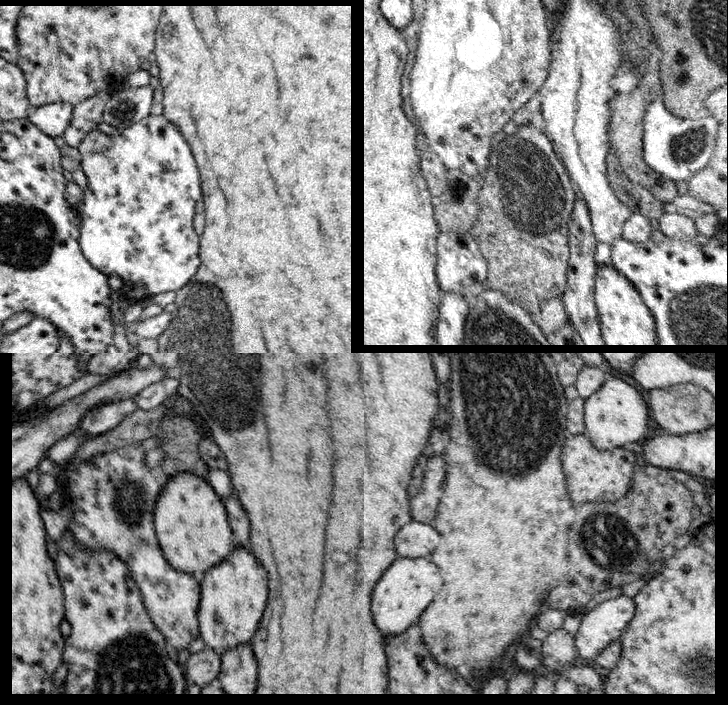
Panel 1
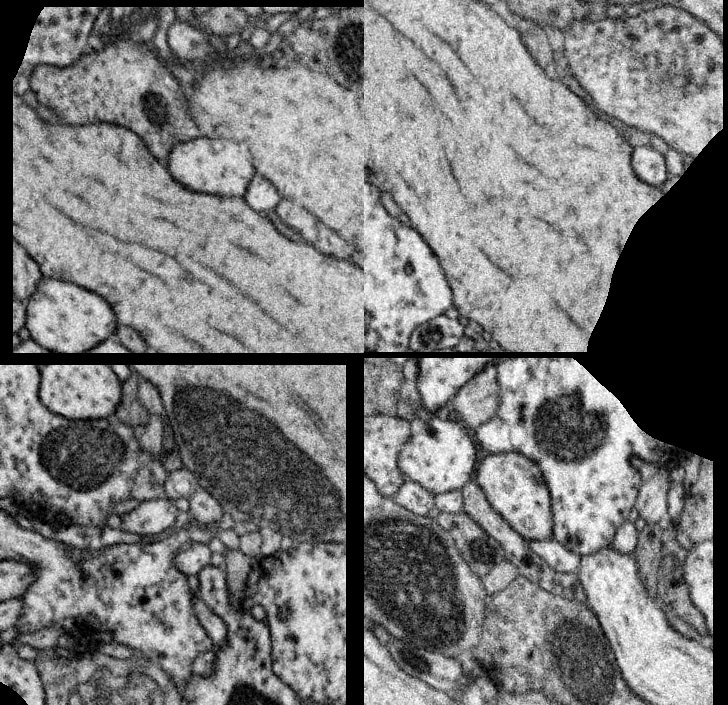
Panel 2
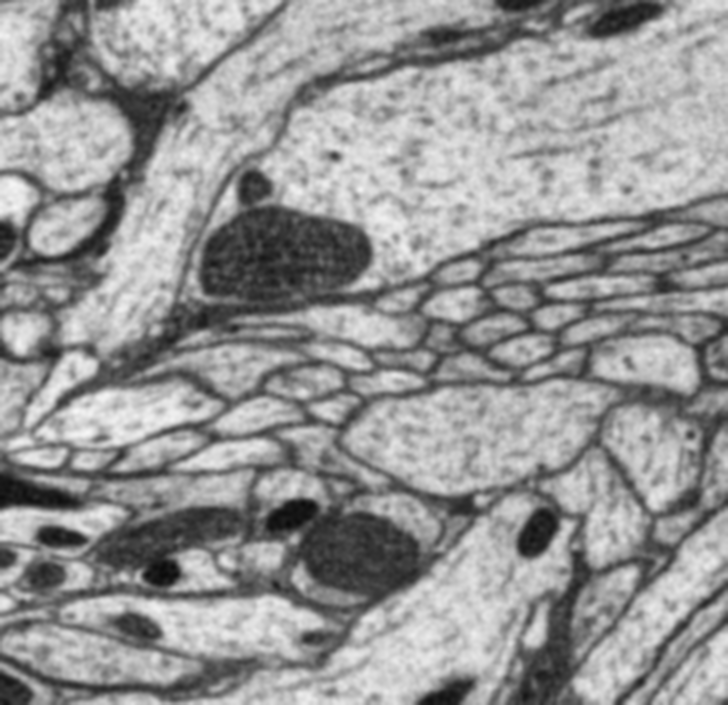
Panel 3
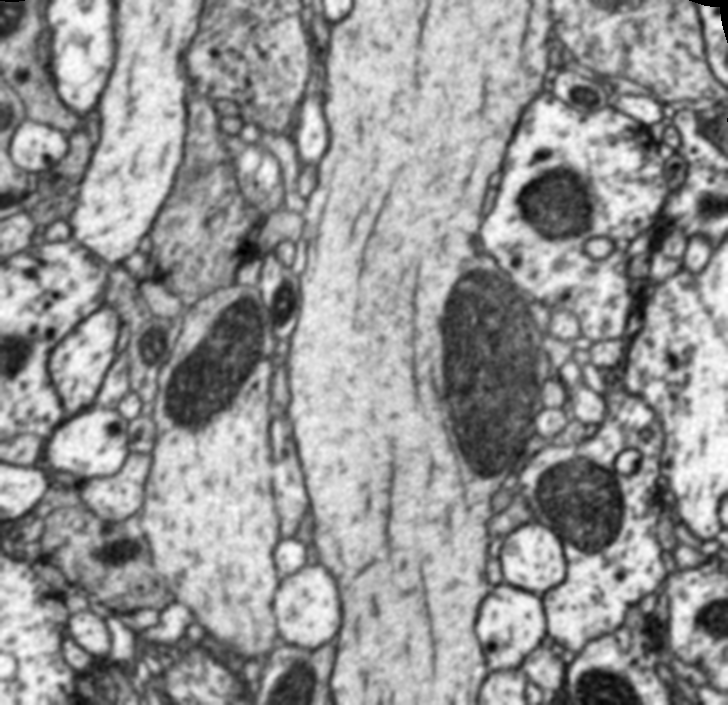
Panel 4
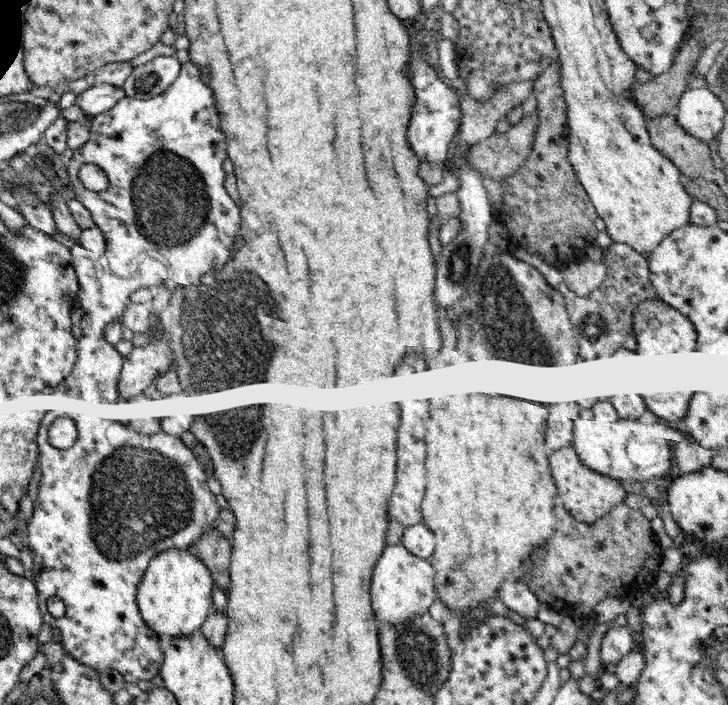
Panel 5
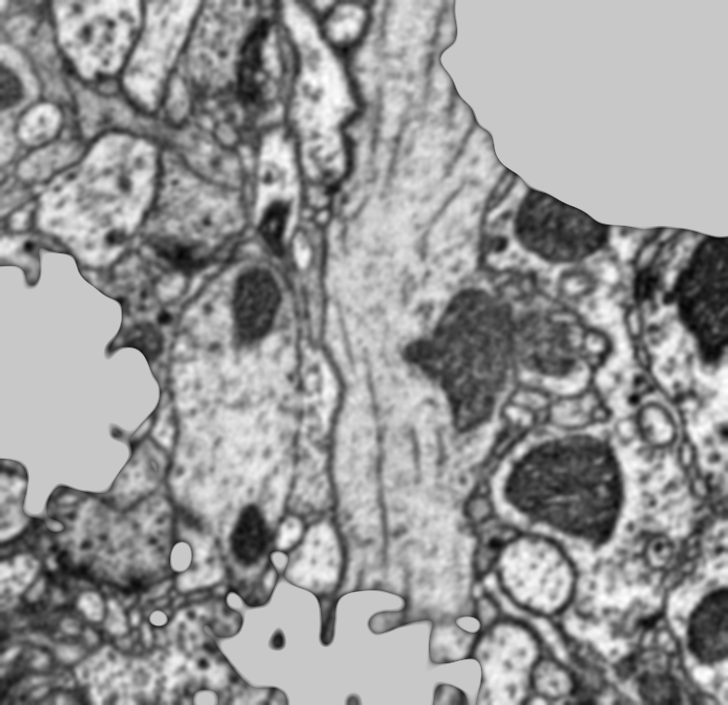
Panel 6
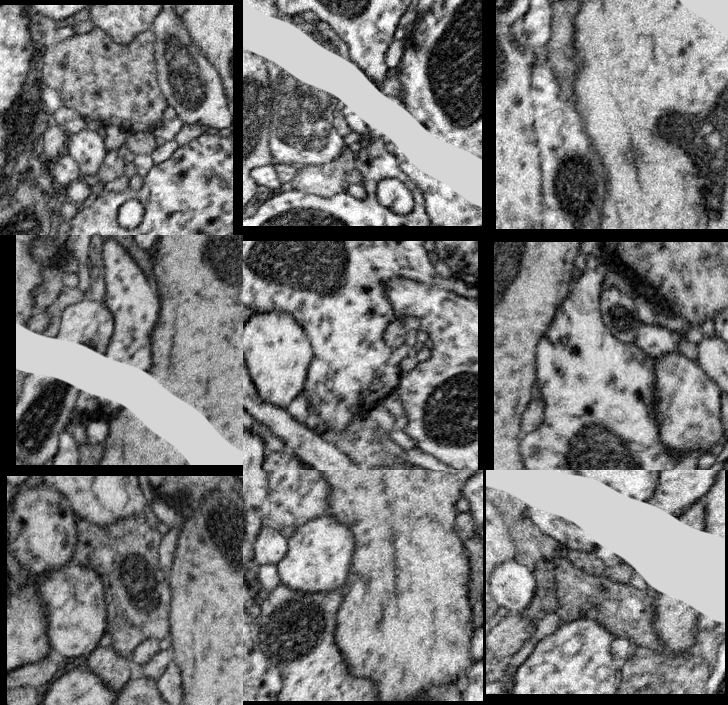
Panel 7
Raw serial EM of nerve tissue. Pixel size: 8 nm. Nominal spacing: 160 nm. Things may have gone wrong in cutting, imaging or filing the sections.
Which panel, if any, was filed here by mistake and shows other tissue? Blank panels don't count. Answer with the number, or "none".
3

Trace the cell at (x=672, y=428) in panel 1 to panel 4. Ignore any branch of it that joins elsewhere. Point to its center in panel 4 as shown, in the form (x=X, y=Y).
(x=25, y=450)

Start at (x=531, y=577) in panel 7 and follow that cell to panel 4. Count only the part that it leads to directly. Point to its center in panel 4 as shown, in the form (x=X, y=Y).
(x=39, y=146)

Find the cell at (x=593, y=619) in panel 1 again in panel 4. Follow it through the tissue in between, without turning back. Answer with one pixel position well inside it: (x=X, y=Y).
(x=90, y=630)

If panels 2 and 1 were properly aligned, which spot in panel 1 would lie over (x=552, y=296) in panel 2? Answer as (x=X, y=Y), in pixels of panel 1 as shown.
(x=229, y=27)

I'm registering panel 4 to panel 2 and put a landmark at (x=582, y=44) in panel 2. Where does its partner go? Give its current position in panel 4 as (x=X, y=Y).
(x=279, y=131)

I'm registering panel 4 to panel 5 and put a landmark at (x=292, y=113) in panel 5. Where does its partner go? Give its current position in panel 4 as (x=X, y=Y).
(x=437, y=123)

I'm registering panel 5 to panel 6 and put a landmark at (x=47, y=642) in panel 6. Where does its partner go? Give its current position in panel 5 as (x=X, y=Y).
(x=667, y=678)

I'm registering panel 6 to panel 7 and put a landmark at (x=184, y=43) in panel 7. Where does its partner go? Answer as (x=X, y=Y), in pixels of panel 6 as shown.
(x=190, y=495)

